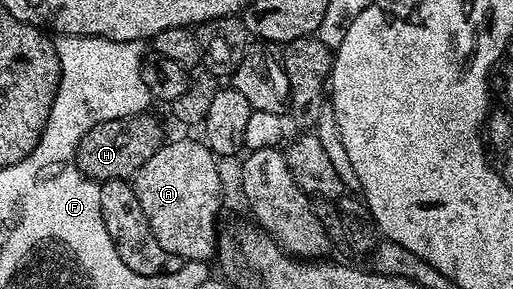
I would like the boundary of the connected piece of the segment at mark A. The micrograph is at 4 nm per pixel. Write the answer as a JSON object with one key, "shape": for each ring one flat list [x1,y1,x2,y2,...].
{"shape":[[196,140,165,142,139,168,131,185,158,246,180,257,181,261,208,262,218,252,216,219,220,216,220,168,216,165,216,153]]}

